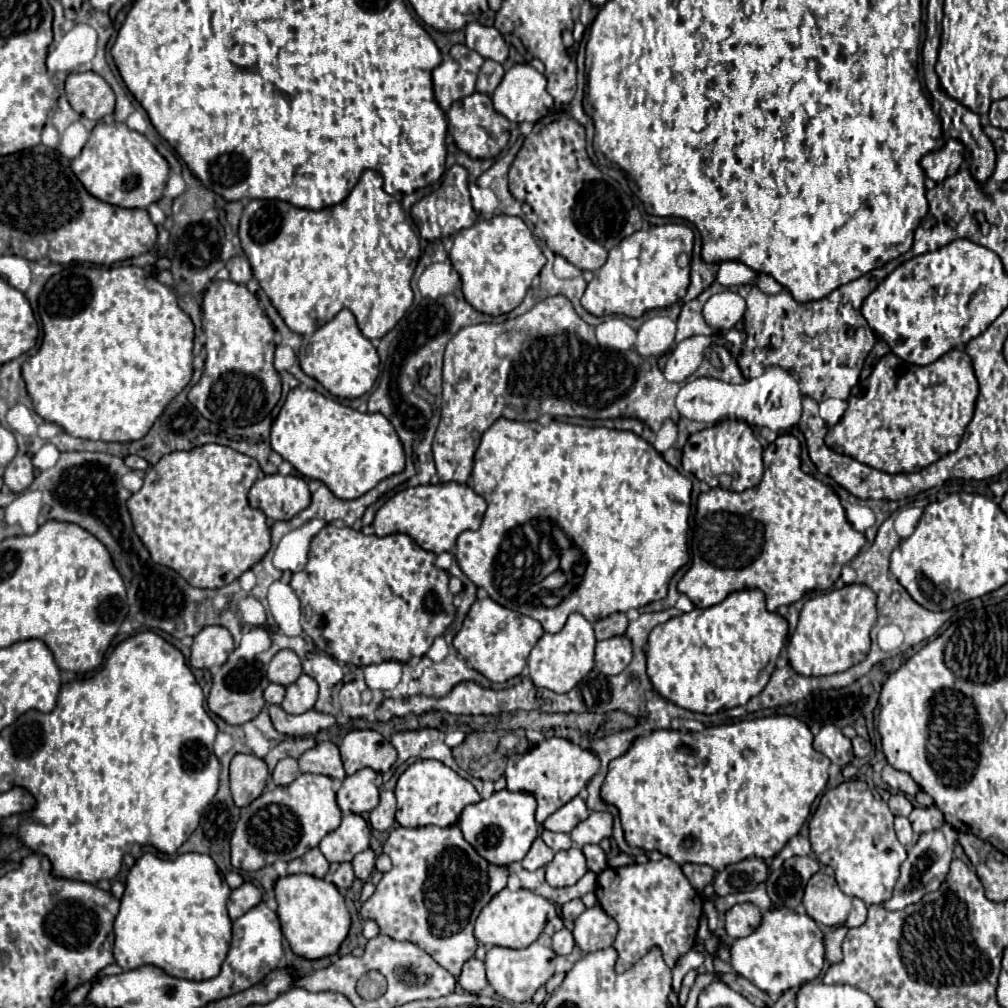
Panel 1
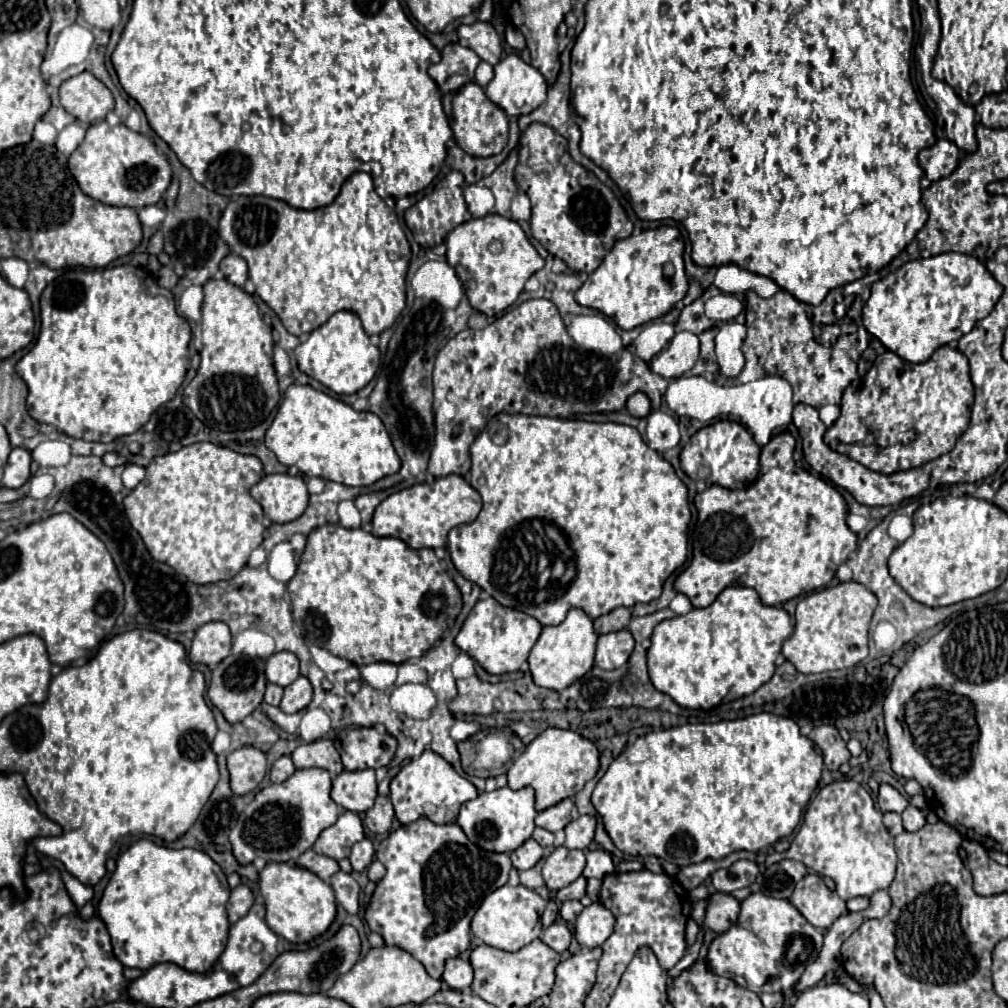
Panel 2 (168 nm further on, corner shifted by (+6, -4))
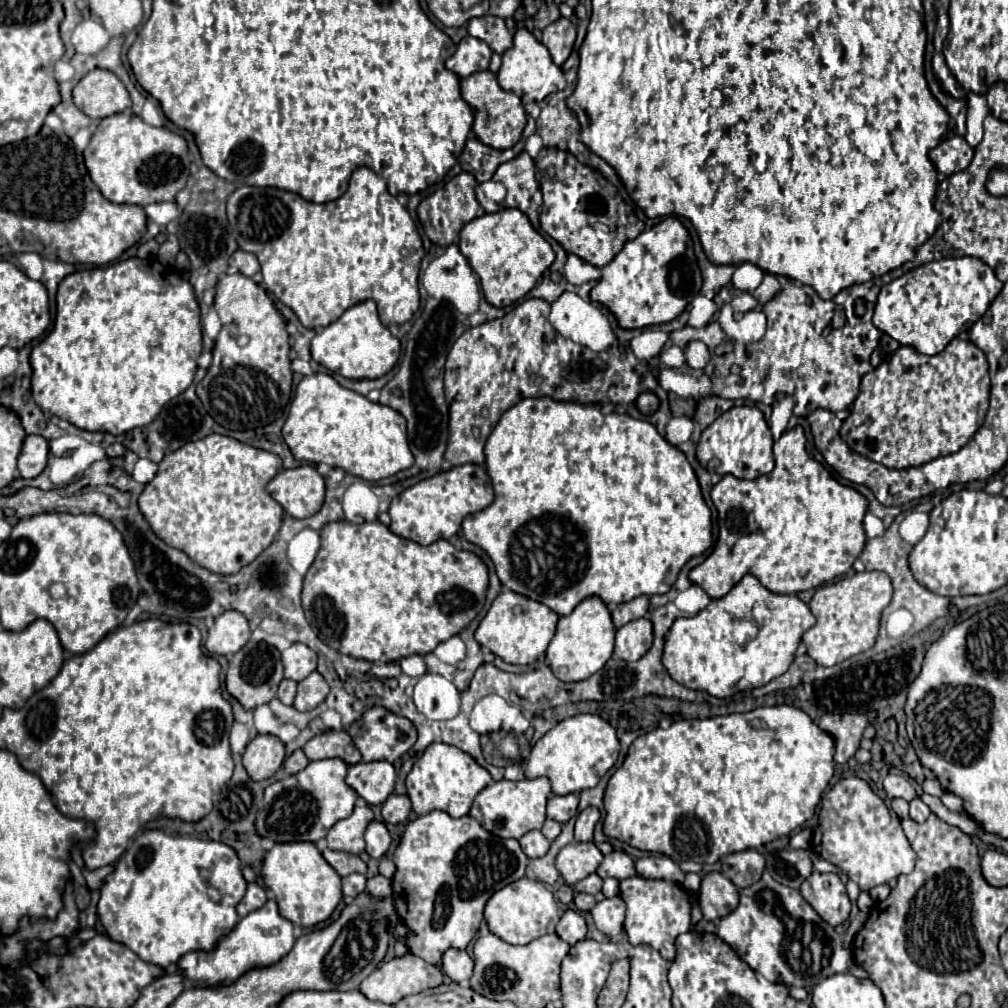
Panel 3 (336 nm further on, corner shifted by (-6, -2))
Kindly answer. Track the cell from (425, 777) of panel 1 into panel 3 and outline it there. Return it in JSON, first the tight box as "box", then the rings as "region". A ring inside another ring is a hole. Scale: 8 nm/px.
{"box":[406,742,492,818],"region":[[[434,742],[414,762],[406,778],[406,788],[408,788],[408,798],[412,802],[412,810],[418,816],[428,814],[430,810],[444,810],[450,816],[460,818],[470,812],[476,794],[482,792],[490,782],[492,782],[490,774],[482,766],[478,766],[476,760],[470,758],[466,752],[444,742]]]}

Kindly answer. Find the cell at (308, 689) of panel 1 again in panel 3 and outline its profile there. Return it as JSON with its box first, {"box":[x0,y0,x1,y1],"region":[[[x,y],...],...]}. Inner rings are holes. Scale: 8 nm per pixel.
{"box":[294,672,330,712],"region":[[[312,672],[308,678],[298,682],[298,694],[294,700],[294,708],[302,712],[312,710],[326,700],[328,692],[330,692],[328,682],[318,672]]]}

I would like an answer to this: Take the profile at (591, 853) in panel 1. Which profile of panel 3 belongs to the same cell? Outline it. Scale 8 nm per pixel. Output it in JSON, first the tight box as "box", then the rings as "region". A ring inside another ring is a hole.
{"box":[596,852,636,880],"region":[[[610,852],[604,856],[602,864],[598,866],[596,874],[600,878],[616,878],[616,880],[624,880],[624,878],[630,878],[630,876],[636,876],[636,870],[634,870],[634,862],[632,858],[626,854],[626,852]]]}

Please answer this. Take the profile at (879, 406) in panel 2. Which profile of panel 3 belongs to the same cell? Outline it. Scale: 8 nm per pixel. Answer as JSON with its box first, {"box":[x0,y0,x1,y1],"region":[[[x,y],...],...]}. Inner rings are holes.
{"box":[840,338,990,470],"region":[[[954,338],[946,350],[936,356],[918,354],[912,346],[902,346],[891,355],[862,377],[860,394],[852,404],[850,416],[840,428],[840,438],[850,446],[850,450],[862,454],[864,458],[898,470],[922,466],[938,456],[958,452],[982,426],[988,410],[990,378],[984,352],[968,340]]]}

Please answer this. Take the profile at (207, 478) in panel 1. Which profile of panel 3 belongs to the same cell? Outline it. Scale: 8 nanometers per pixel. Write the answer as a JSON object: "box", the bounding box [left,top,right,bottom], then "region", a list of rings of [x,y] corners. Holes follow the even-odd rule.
{"box":[138,434,284,574],"region":[[[210,434],[166,454],[158,464],[158,474],[140,494],[138,506],[152,532],[168,546],[182,550],[190,560],[214,574],[238,574],[272,544],[280,530],[284,510],[264,488],[280,468],[282,460],[276,454],[252,448],[228,436]]]}

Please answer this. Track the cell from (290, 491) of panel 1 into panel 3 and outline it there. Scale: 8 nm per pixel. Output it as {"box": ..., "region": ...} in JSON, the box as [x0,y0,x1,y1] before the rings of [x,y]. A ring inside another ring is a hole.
{"box":[266,466,324,518],"region":[[[298,466],[278,472],[266,486],[268,494],[292,518],[316,514],[324,502],[324,478],[314,466]]]}

